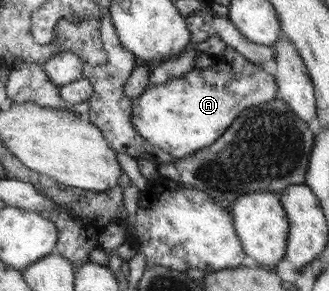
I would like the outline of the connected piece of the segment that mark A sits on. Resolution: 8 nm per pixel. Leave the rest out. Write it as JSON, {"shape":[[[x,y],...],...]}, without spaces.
{"shape":[[[226,46],[224,53],[213,56],[213,59],[214,66],[195,66],[184,76],[169,80],[166,84],[152,84],[146,87],[138,98],[131,100],[131,123],[139,136],[166,154],[181,159],[212,145],[232,126],[233,120],[238,118],[243,110],[275,99],[277,81],[264,71],[262,65],[246,59],[231,46]]]}

